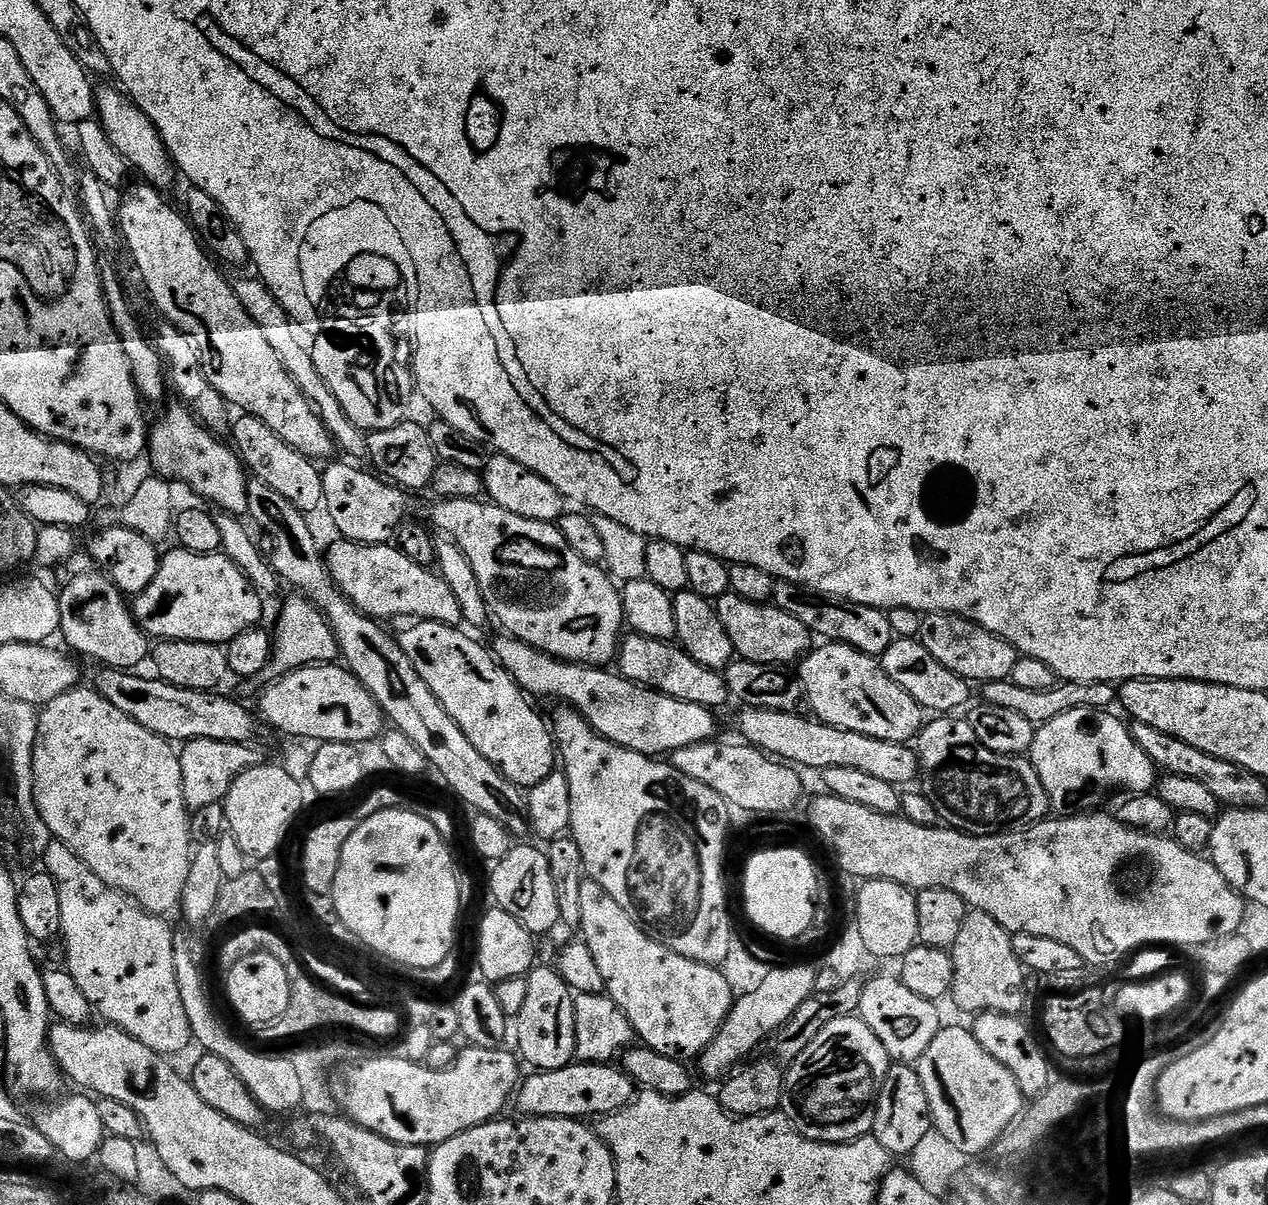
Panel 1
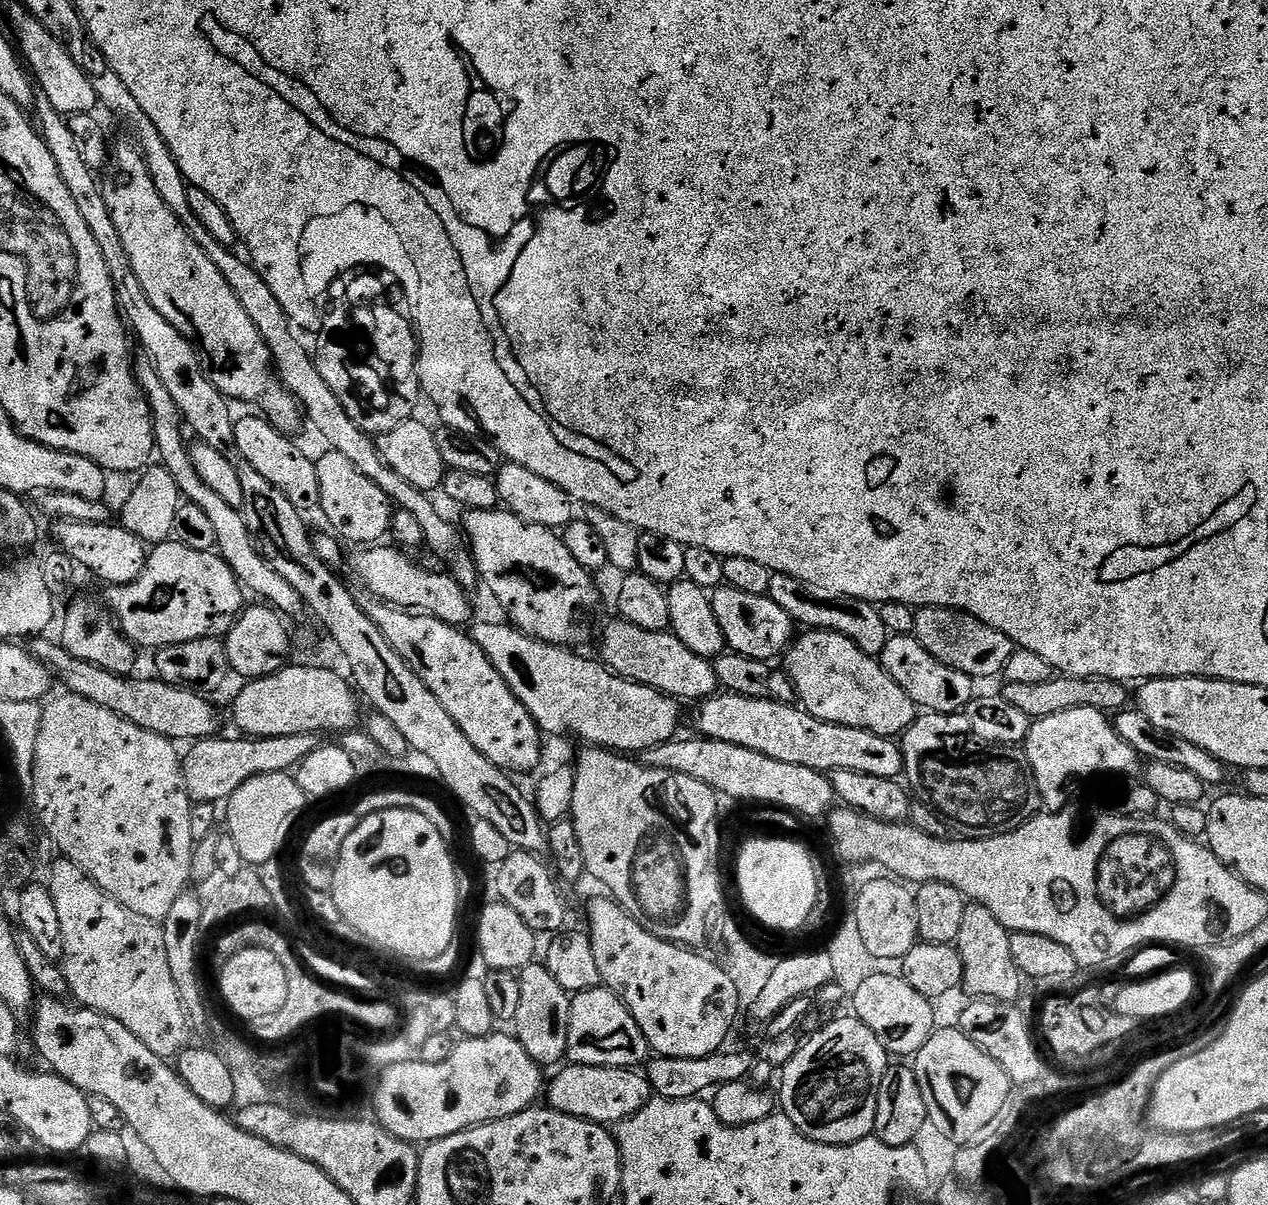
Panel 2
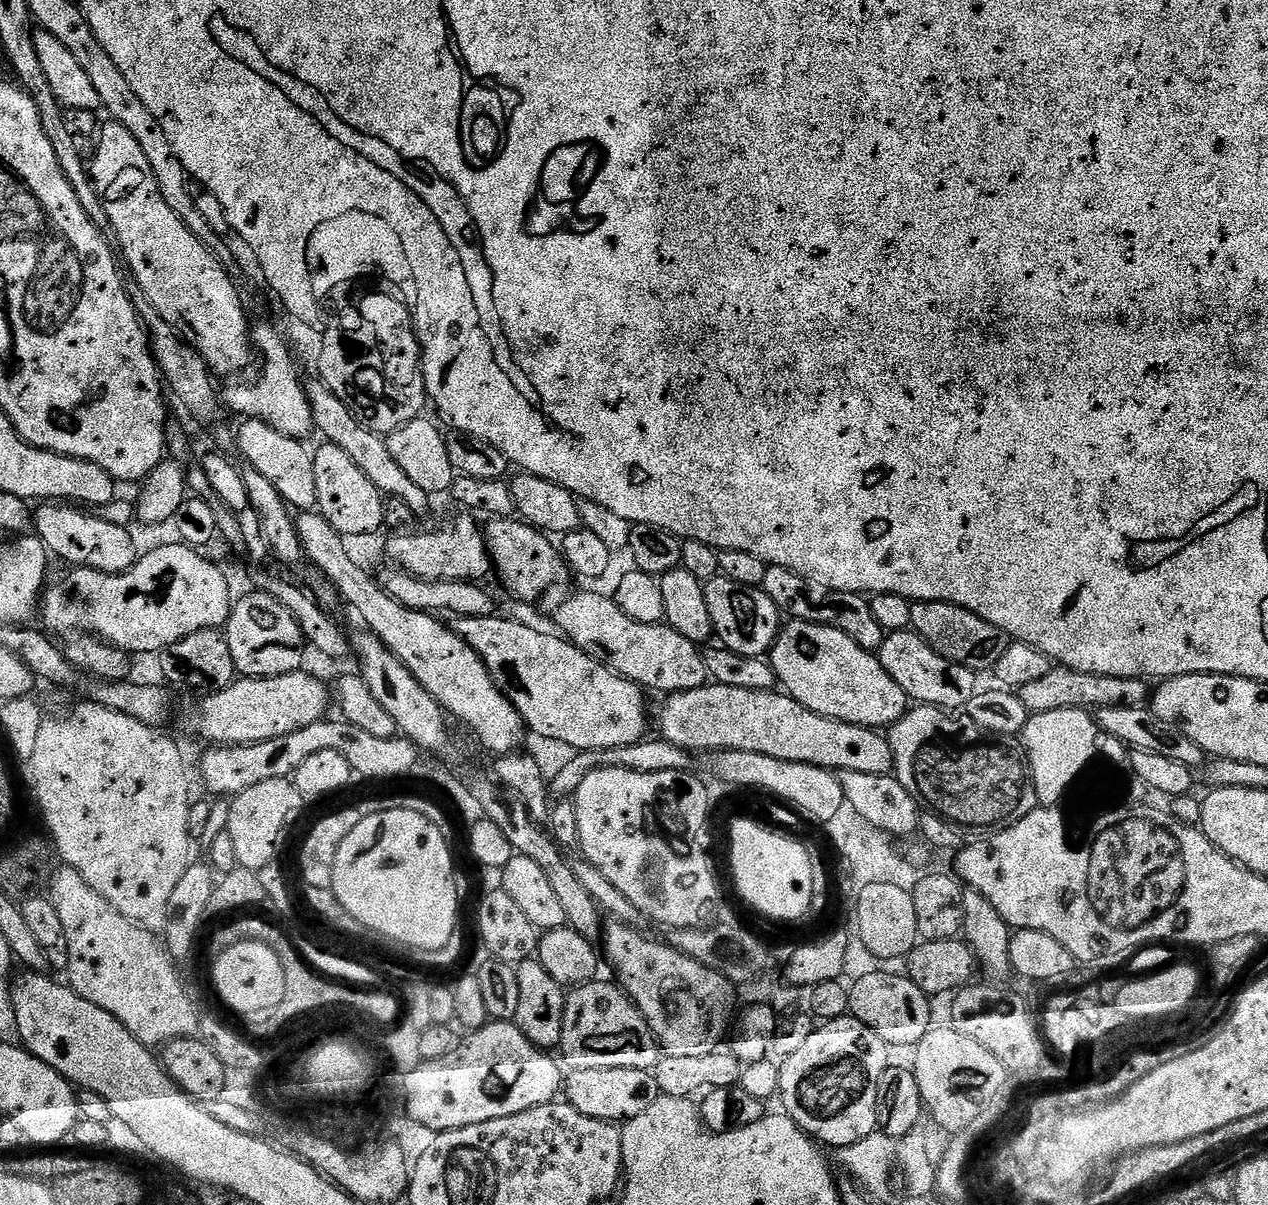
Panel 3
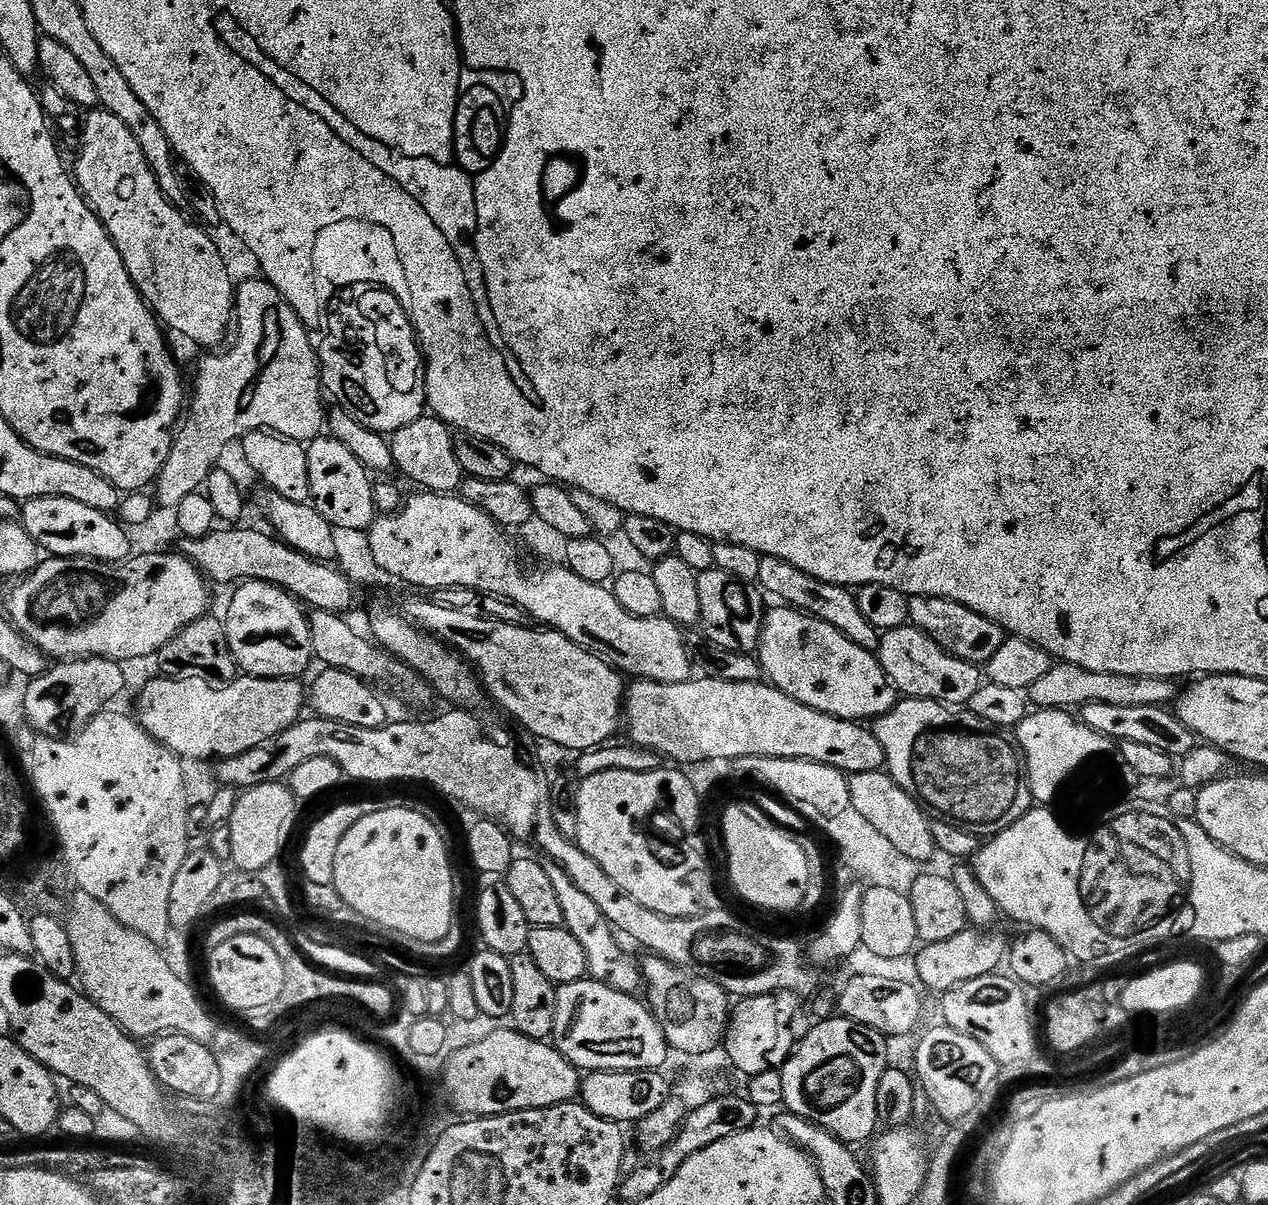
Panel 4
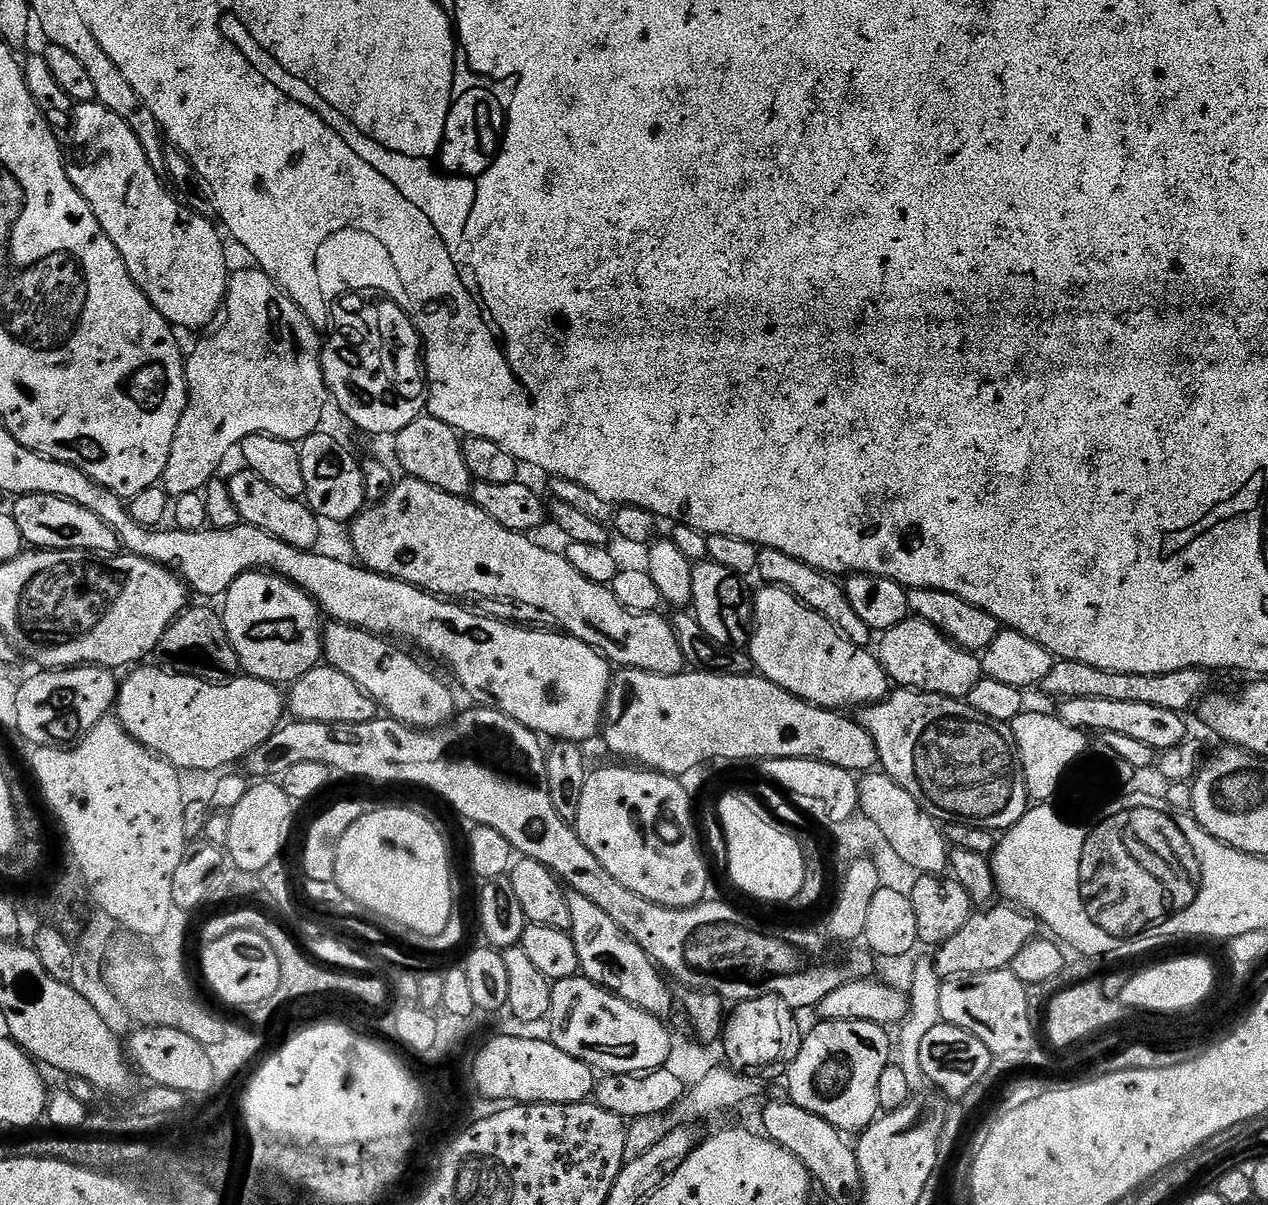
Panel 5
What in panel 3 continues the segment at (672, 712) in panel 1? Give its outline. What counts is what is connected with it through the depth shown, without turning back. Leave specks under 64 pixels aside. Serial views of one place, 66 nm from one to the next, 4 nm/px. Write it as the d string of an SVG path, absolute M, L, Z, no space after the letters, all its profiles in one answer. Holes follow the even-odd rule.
M499 614L490 616L457 616L451 621L450 627L452 631L457 632L467 644L482 658L482 662L486 666L486 670L490 674L490 678L494 678L496 685L506 694L506 698L518 710L518 714L524 719L527 731L529 733L537 732L544 740L557 740L560 744L572 748L576 752L601 752L607 748L621 748L622 746L630 746L638 741L645 739L649 735L648 732L648 704L644 701L646 697L645 689L639 684L634 684L624 676L619 676L612 671L607 664L600 664L593 656L588 656L581 648L576 647L571 640L563 635L555 634L551 636L548 632L539 632L536 628L531 628L528 624L519 624L516 620L503 620Z

